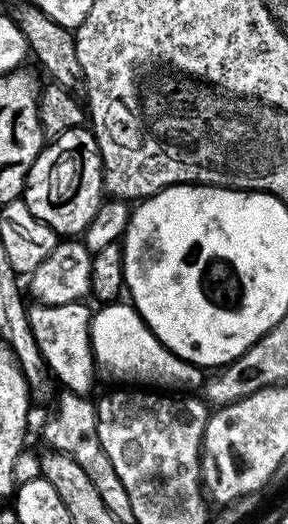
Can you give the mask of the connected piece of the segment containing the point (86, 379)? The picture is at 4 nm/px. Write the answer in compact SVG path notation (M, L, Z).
M79 300L68 306L35 304L27 310L27 318L36 340L36 347L46 363L46 369L59 382L63 381L67 385L64 387L70 393L86 395L87 389L95 382L97 363L91 348L90 328L93 314L90 309L87 311L83 304Z

